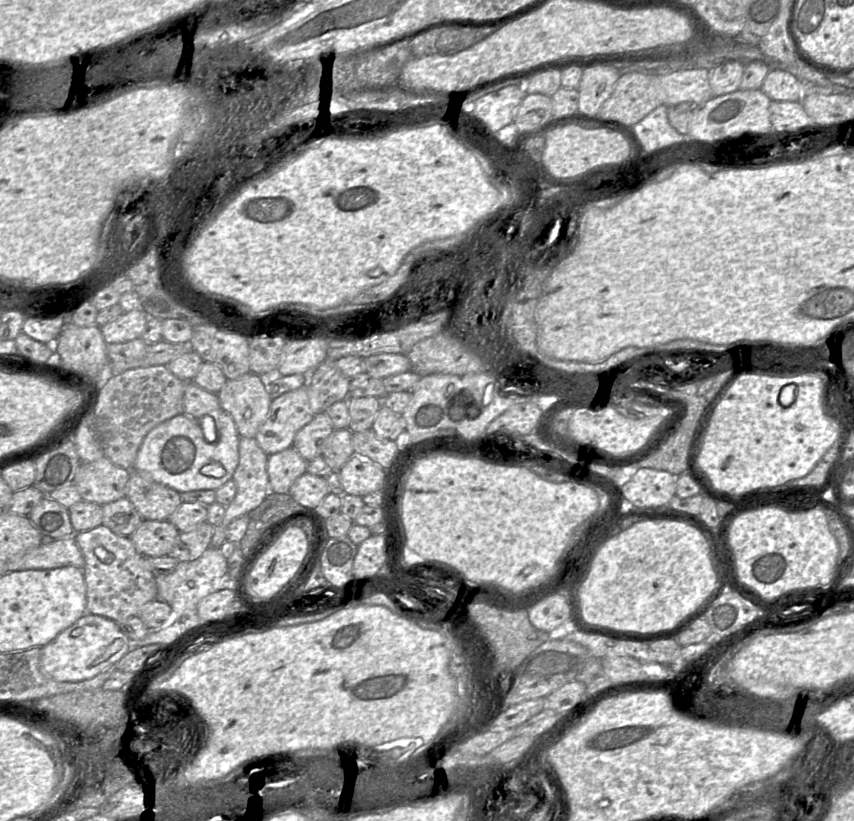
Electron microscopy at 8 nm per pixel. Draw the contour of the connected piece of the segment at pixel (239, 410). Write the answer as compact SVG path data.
M247 373L227 380L217 397L220 408L232 417L239 436L254 438L272 402L267 378Z

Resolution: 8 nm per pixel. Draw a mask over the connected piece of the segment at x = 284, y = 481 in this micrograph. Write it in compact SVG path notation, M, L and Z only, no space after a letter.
M293 447L269 455L267 472L270 491L289 493L294 481L307 473L307 465L308 462Z

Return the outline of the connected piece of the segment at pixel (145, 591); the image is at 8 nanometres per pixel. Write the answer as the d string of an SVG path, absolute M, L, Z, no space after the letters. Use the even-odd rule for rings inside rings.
M104 525L74 534L83 557L86 585L86 612L116 622L138 614L146 603L157 598L156 577L147 569L146 557L134 547L129 537L113 533Z

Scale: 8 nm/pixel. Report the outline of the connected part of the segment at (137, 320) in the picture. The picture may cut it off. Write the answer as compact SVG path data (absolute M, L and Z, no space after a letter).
M143 309L124 312L101 326L100 331L106 344L126 343L142 336L148 318Z

